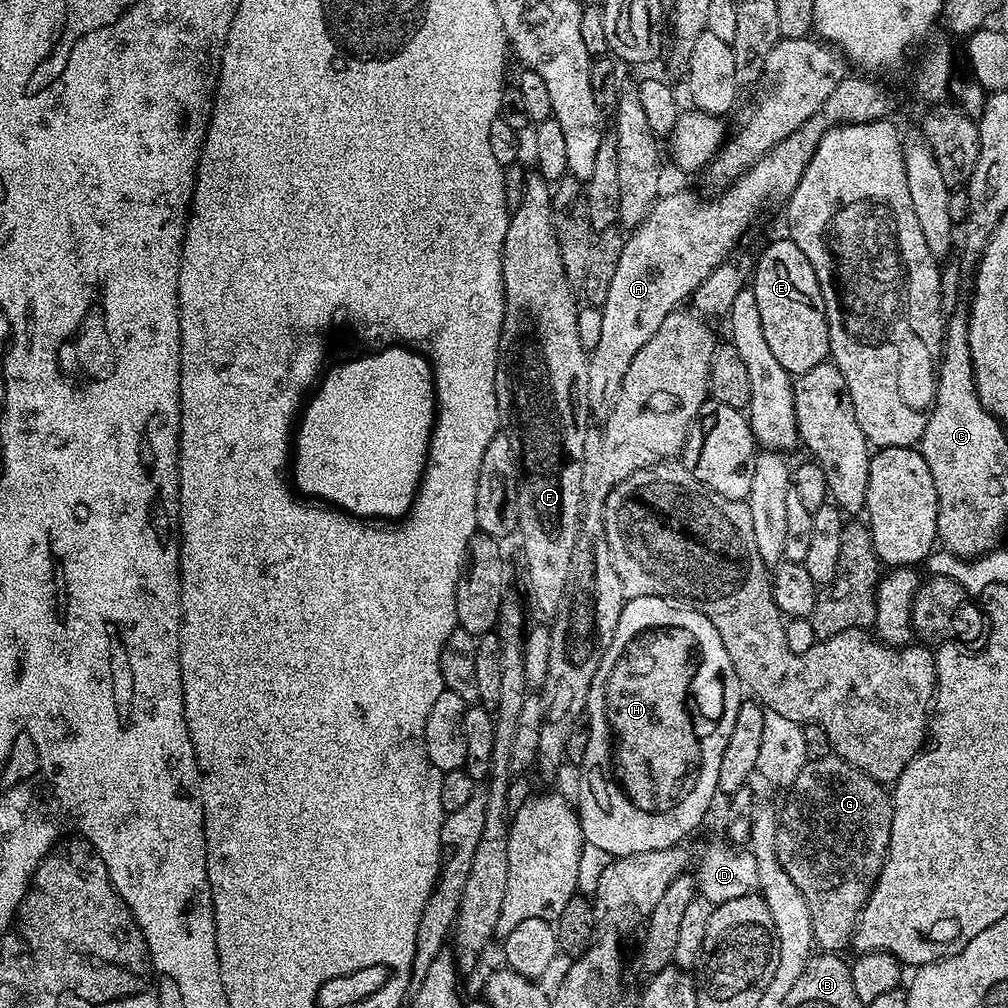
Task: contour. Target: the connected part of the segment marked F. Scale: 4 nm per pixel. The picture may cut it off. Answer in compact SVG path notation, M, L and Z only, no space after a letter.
M531 174L524 180L524 193L520 196L520 205L511 209L506 230L506 242L502 246L502 282L504 283L504 317L500 331L500 345L498 346L498 362L496 363L496 397L498 410L502 417L503 431L508 433L510 446L514 446L516 462L520 470L518 482L518 537L524 547L524 568L528 571L528 590L532 600L540 612L545 612L548 618L555 617L564 592L568 588L567 579L570 573L571 555L574 551L575 538L579 535L579 524L582 511L581 496L583 494L583 462L584 443L590 429L590 413L588 411L588 357L582 342L578 342L578 303L574 293L574 285L566 278L566 270L562 268L562 253L558 250L558 238L552 221L552 188L549 181L539 174Z

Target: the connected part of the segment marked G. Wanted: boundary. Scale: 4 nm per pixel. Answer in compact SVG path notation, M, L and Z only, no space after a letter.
M835 754L817 756L806 761L802 770L798 770L798 778L794 778L787 796L788 801L785 802L784 809L779 809L778 812L778 862L782 862L782 870L790 874L794 886L802 890L806 906L810 906L815 947L836 954L844 950L840 948L849 947L856 921L860 919L860 911L868 903L868 896L884 868L884 861L888 858L892 798L889 789L880 781L870 778Z

